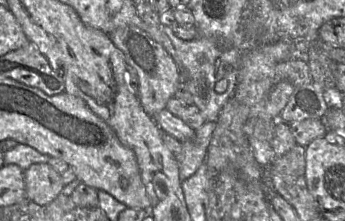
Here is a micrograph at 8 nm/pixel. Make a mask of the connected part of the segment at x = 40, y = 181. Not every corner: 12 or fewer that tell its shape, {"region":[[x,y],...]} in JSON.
{"region":[[48,163],[24,170],[26,199],[54,201],[61,174]]}

